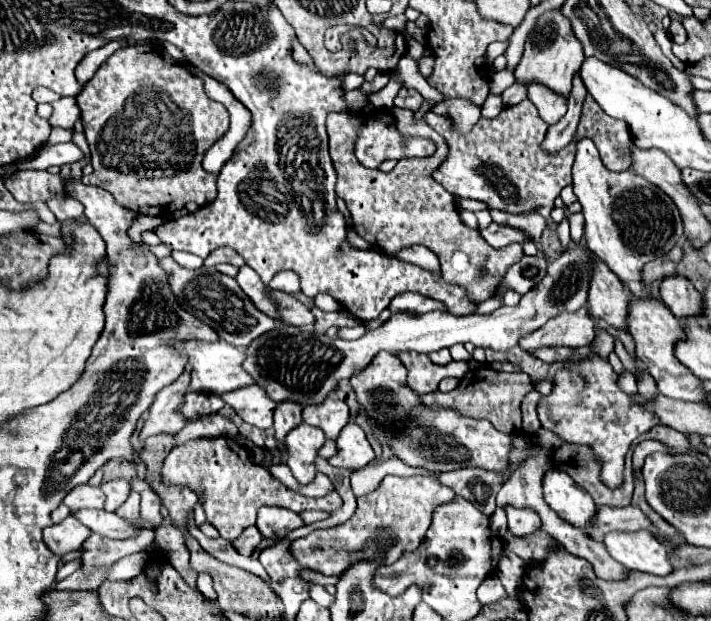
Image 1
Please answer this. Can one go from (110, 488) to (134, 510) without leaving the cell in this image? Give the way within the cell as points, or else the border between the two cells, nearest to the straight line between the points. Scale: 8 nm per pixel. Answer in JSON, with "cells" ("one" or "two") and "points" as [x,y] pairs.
{"cells":"two","points":[[115,513],[115,511],[117,511],[117,509],[121,507],[121,505],[128,499],[131,488]]}

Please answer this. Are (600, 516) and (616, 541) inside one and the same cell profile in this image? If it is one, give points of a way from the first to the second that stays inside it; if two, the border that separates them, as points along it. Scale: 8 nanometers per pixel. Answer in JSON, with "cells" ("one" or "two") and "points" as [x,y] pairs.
{"cells":"two","points":[[603,541],[603,537],[608,532],[613,531],[635,532],[647,530],[651,532],[651,535],[654,535],[657,538]]}

